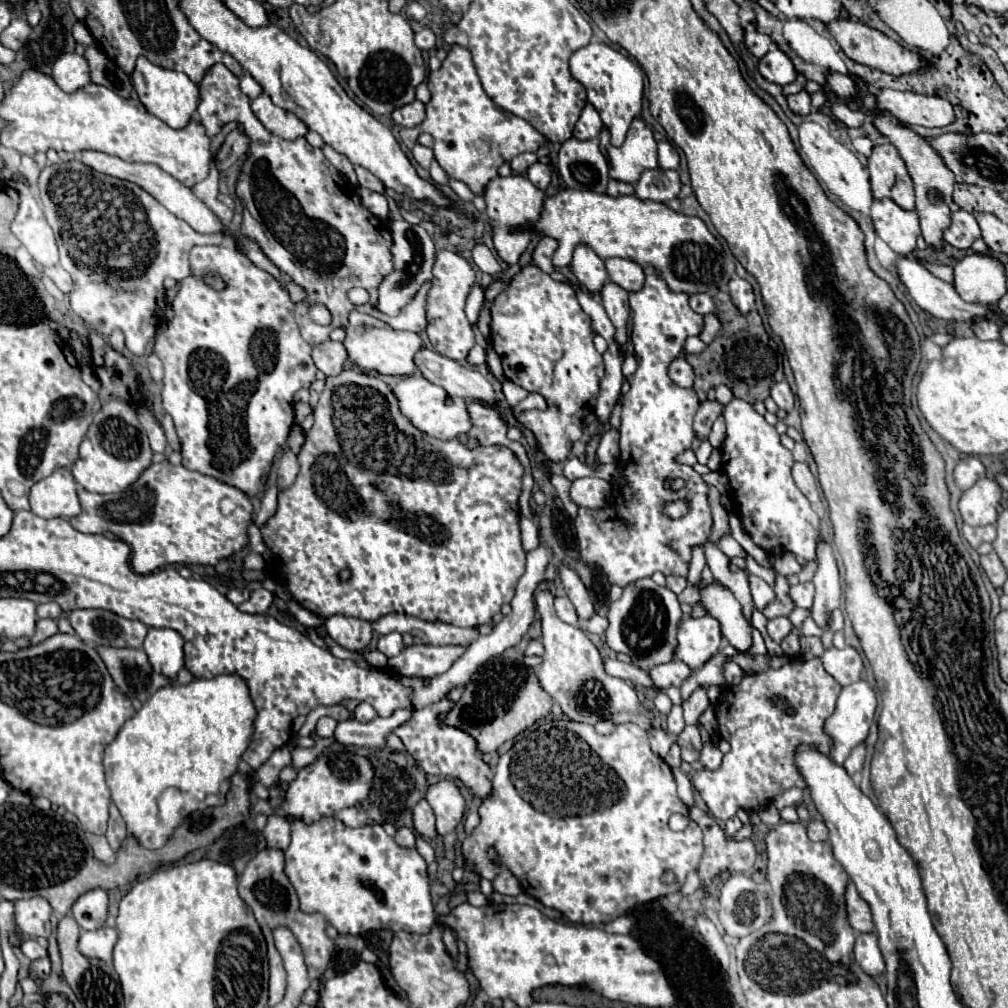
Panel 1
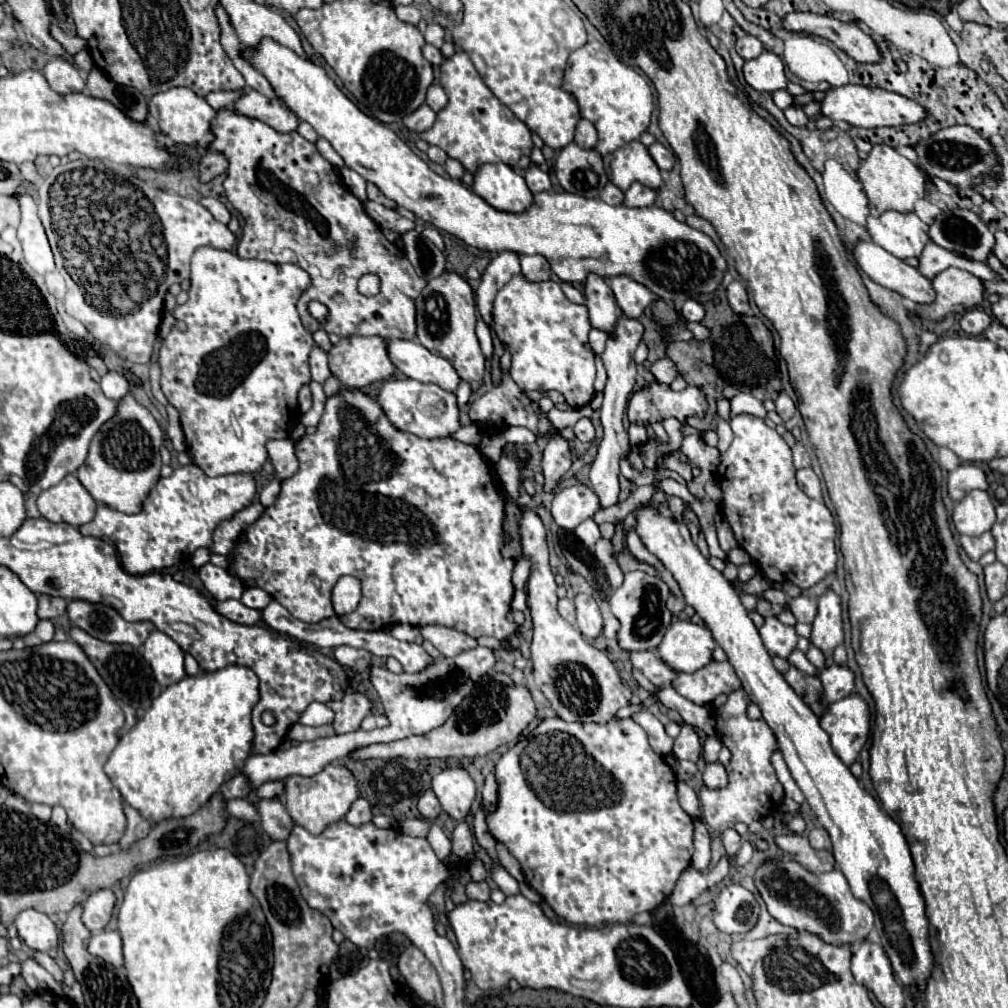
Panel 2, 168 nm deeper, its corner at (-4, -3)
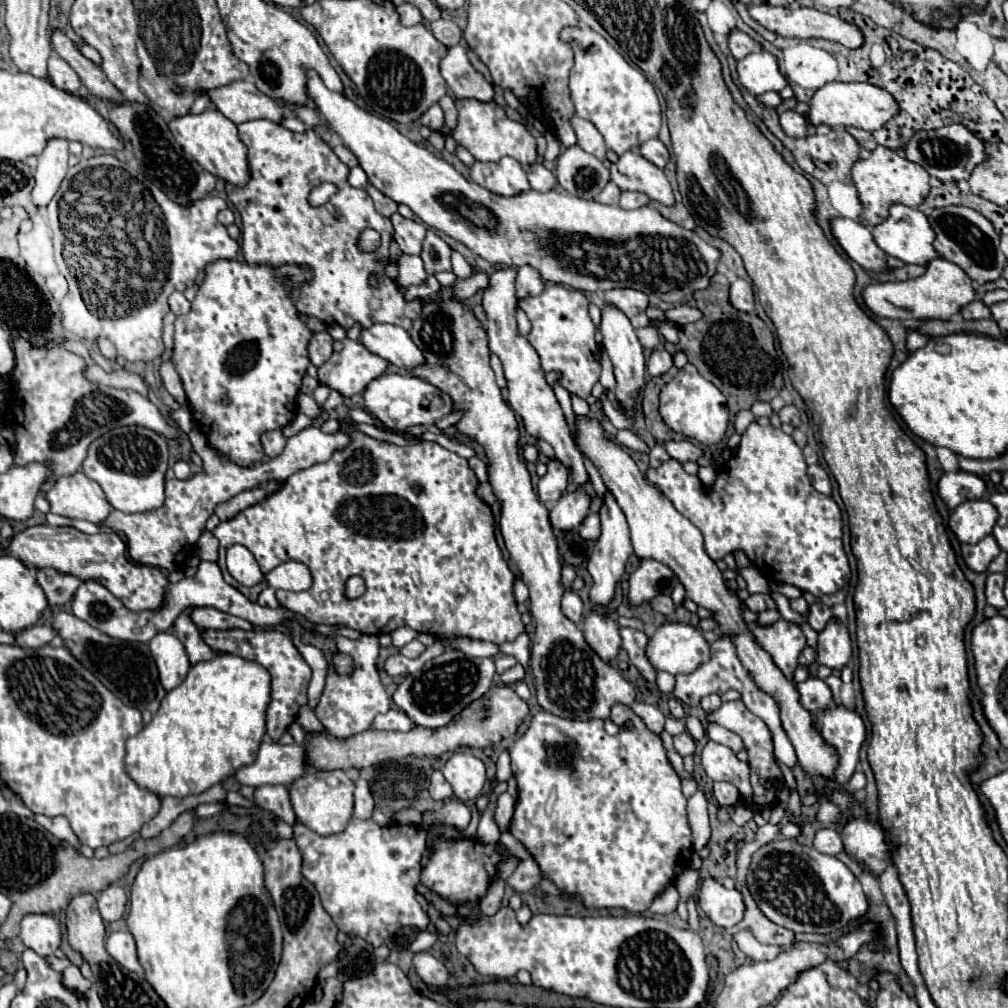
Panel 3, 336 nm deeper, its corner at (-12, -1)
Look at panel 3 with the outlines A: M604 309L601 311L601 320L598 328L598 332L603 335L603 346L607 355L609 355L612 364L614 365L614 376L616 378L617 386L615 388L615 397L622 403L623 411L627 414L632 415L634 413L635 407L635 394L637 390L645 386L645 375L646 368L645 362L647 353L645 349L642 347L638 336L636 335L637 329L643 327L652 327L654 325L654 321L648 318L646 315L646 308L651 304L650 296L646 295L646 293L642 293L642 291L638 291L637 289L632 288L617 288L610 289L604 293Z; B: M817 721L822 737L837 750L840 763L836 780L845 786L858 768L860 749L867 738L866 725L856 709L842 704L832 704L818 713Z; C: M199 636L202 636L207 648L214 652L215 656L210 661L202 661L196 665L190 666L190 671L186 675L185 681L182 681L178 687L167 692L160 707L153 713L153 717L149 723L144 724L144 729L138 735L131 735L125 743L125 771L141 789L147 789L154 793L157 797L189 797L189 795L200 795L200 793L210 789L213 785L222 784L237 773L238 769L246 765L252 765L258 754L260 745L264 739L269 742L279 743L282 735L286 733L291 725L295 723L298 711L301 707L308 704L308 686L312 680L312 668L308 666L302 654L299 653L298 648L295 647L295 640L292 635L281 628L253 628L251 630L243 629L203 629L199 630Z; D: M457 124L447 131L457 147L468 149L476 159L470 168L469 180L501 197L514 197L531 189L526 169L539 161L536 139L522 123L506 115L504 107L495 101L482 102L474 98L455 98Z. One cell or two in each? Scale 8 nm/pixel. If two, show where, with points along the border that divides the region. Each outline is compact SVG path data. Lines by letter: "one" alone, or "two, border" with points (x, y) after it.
A: two, border (605, 303), (613, 304), (636, 330)
B: one
C: two, border (215, 654), (236, 654), (254, 660), (269, 674), (270, 699), (264, 717), (266, 738)
D: two, border (476, 161), (495, 161), (503, 156), (511, 156), (525, 169)

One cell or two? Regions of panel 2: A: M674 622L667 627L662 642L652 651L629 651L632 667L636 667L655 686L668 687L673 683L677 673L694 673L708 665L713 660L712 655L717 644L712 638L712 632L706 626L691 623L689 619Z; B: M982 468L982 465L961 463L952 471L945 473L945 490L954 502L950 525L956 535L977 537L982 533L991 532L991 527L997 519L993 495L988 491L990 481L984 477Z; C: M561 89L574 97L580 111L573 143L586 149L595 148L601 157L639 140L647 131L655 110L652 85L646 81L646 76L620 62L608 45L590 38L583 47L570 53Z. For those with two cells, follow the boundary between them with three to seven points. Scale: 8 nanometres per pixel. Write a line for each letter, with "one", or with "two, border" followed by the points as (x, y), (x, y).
A: two, border (655, 650), (657, 655), (676, 673)
B: two, border (987, 491), (981, 489), (970, 490), (954, 504)
C: two, border (581, 118), (585, 118), (597, 133), (595, 148)

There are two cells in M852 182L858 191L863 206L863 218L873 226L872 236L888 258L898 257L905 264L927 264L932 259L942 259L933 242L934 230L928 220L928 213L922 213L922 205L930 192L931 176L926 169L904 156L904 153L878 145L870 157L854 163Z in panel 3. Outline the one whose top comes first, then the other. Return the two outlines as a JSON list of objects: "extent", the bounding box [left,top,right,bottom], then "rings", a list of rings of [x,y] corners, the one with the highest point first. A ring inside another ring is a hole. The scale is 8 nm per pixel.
[{"extent":[852,145,931,226],"rings":[[[878,145],[870,157],[860,159],[854,163],[852,182],[858,191],[863,206],[863,218],[872,226],[879,225],[889,217],[892,205],[901,204],[907,207],[920,208],[930,192],[931,176],[926,169],[904,156],[904,153],[890,149],[885,145]]]},{"extent":[872,204,942,264],"rings":[[[895,204],[889,209],[889,217],[879,225],[873,226],[872,236],[884,251],[888,258],[898,257],[905,264],[927,264],[932,259],[942,259],[942,255],[936,252],[933,242],[935,239],[934,230],[928,220],[928,213],[922,213],[922,208],[907,207],[906,205]]]}]

